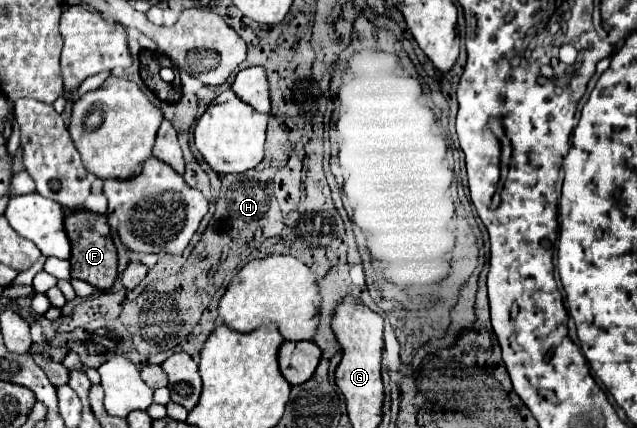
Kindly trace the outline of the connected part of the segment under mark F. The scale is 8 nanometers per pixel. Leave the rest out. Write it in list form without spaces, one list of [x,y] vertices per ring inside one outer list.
[[[75,211],[65,217],[67,235],[71,239],[71,277],[83,279],[97,289],[111,289],[117,279],[117,249],[111,241],[111,229],[105,215],[93,215],[89,211]]]

